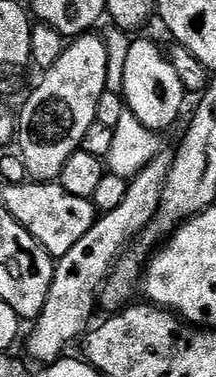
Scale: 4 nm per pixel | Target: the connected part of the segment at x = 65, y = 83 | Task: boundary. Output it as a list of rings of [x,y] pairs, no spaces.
[[[97,32],[75,37],[56,63],[41,74],[42,82],[30,93],[16,117],[17,156],[22,158],[27,178],[34,183],[57,182],[64,163],[82,148],[88,127],[96,123],[96,103],[108,91],[106,73],[110,69],[108,47]]]

